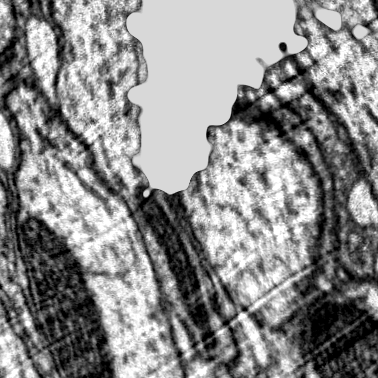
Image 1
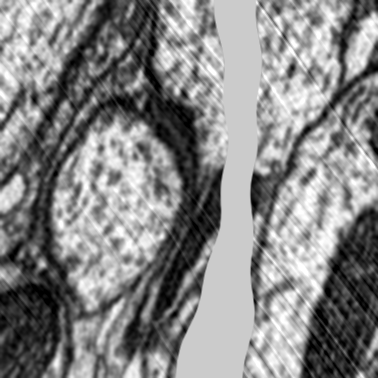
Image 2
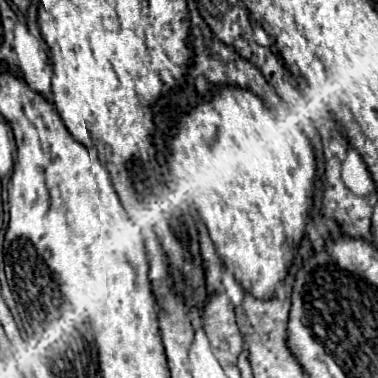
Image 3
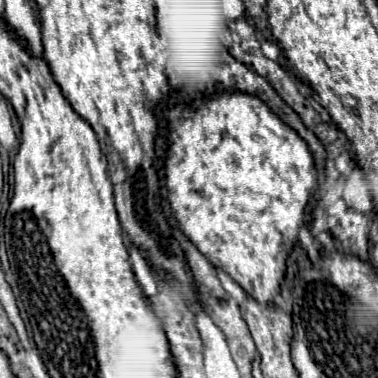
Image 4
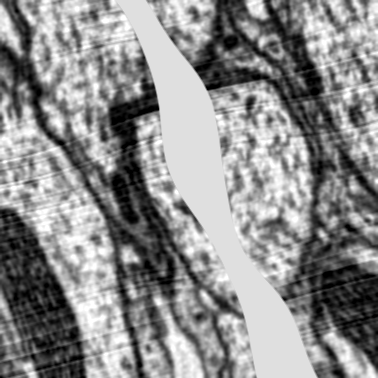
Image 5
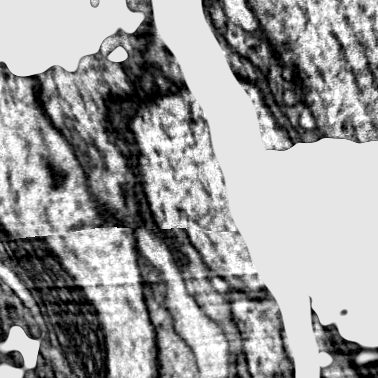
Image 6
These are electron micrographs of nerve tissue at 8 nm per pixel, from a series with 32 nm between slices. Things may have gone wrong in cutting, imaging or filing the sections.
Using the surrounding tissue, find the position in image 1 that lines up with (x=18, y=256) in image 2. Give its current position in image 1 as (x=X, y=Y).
(x=341, y=271)

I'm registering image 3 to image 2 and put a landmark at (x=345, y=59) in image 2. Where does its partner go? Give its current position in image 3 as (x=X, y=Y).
(x=51, y=78)

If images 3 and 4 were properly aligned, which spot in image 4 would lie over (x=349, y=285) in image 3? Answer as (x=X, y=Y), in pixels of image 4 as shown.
(x=347, y=310)

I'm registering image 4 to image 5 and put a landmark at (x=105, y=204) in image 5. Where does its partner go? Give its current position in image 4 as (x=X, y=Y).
(x=119, y=202)

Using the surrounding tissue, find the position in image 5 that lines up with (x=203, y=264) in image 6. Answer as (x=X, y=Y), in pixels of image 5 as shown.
(x=185, y=271)

